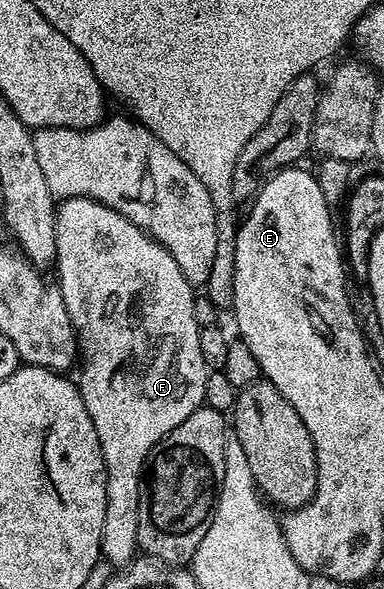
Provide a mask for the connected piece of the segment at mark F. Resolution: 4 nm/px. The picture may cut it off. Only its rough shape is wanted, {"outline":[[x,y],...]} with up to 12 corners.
{"outline":[[92,198],[53,270],[101,444],[101,554],[139,550],[143,468],[204,405],[196,291]]}

